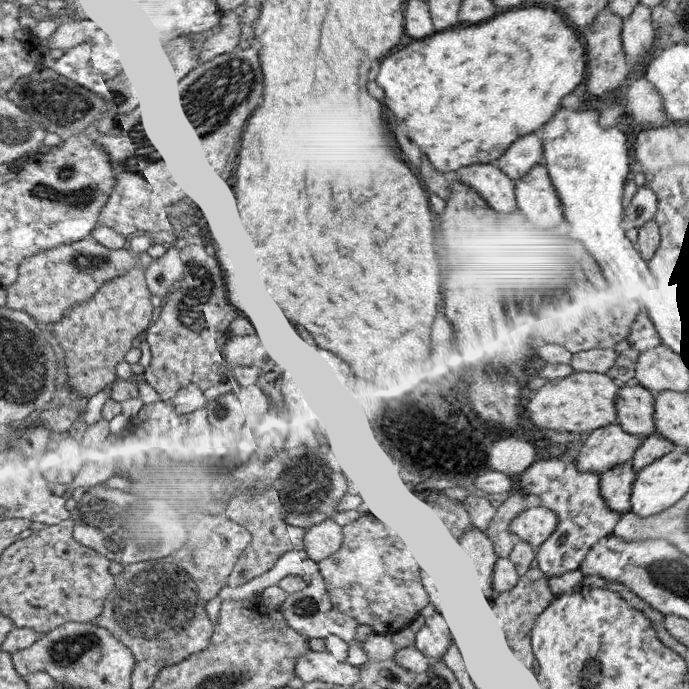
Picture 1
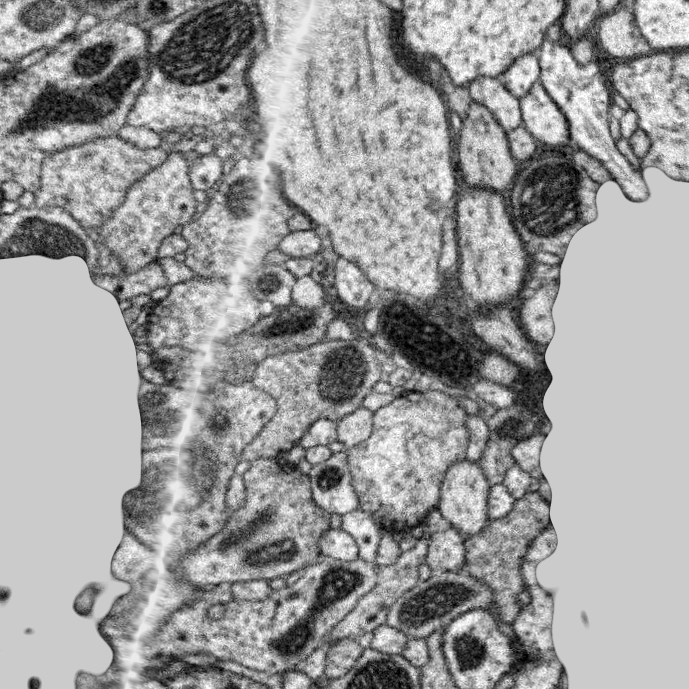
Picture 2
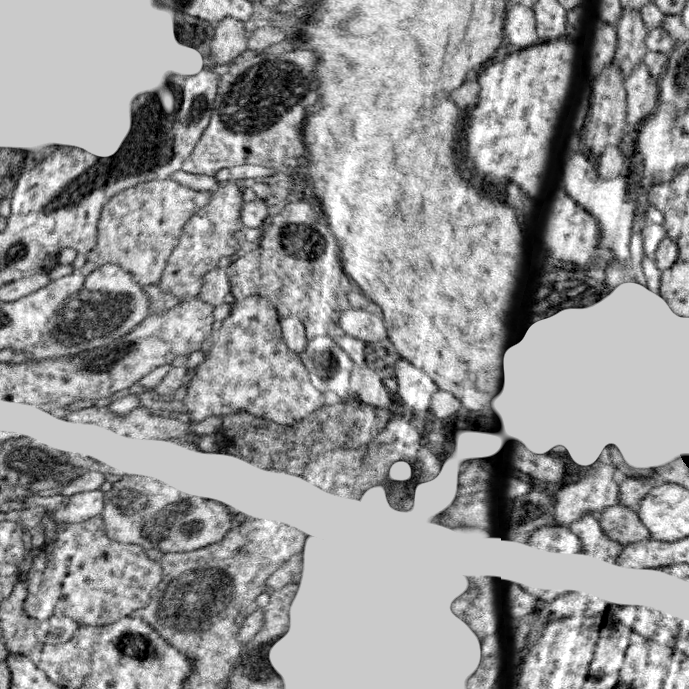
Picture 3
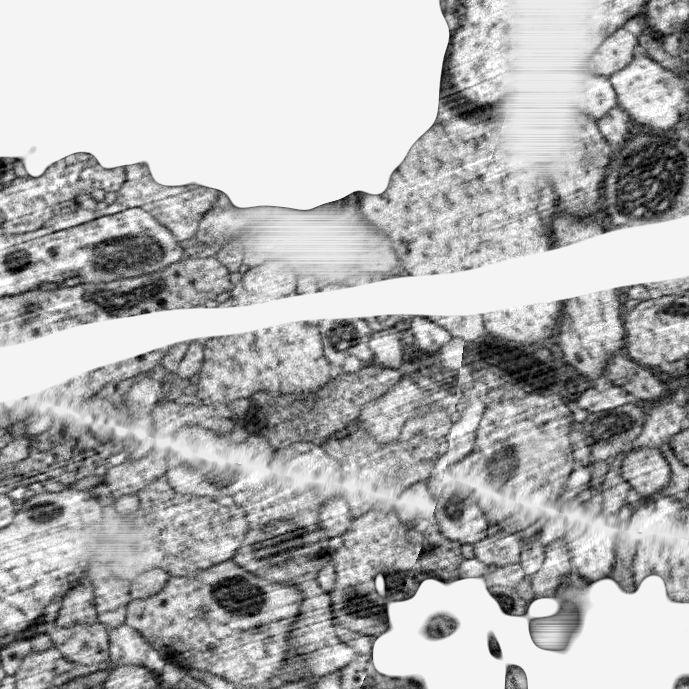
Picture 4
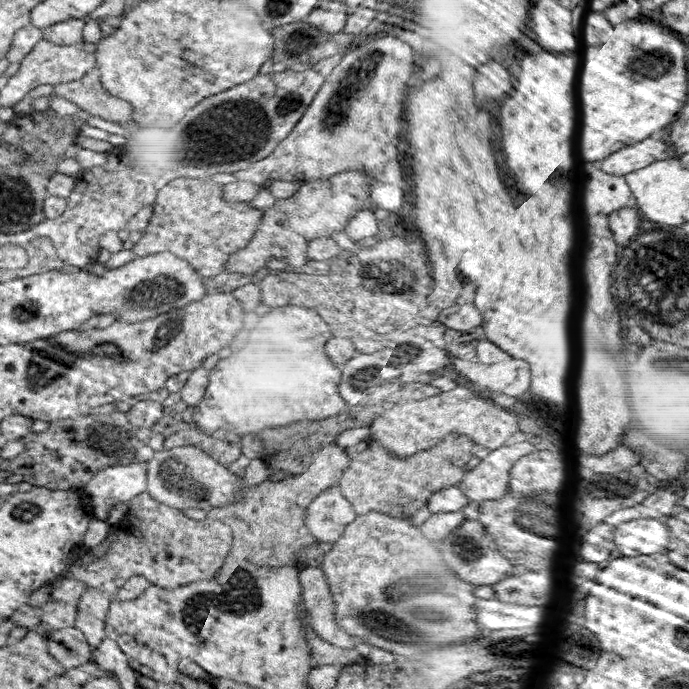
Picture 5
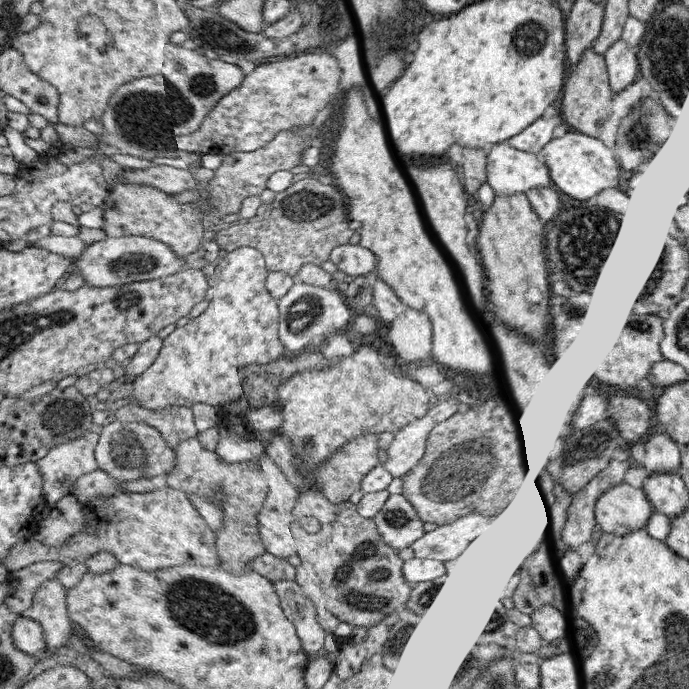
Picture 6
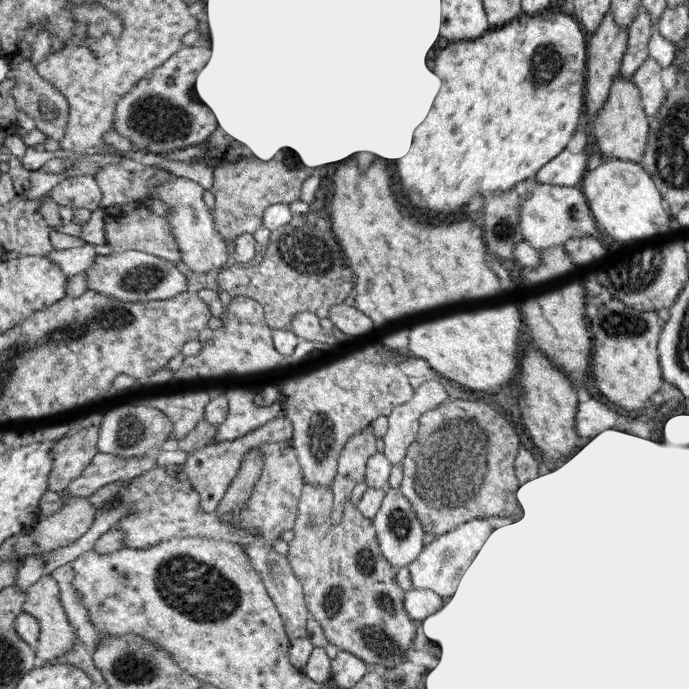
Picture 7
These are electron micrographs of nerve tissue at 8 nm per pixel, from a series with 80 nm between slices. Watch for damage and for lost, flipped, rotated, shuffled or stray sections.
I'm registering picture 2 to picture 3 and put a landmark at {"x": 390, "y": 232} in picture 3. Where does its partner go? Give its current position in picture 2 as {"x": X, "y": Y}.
{"x": 332, "y": 146}

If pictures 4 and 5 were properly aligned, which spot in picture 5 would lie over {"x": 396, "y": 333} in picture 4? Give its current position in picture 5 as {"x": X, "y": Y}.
{"x": 460, "y": 353}

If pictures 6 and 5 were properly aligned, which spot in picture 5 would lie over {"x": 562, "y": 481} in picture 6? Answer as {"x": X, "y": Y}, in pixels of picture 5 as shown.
{"x": 593, "y": 505}

